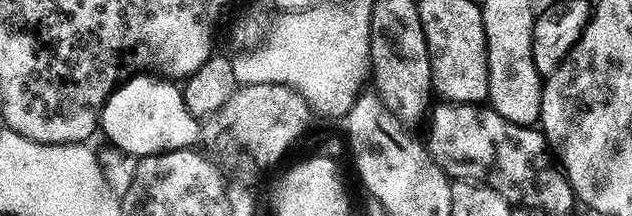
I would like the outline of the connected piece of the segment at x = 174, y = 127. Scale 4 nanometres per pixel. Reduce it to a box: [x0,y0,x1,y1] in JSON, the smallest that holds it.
[100,75,201,159]

